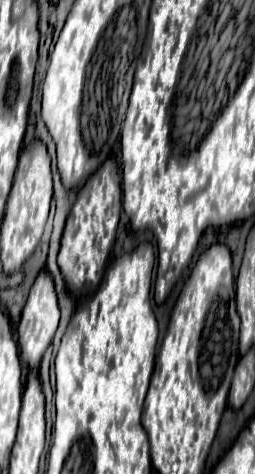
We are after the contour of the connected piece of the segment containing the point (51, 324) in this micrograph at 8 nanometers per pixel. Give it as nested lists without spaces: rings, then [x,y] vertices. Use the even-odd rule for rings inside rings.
[[[40,272],[32,290],[30,290],[28,302],[26,302],[24,312],[22,312],[22,320],[18,324],[20,356],[22,356],[22,362],[26,364],[28,370],[38,370],[40,368],[42,356],[44,356],[46,348],[52,344],[58,322],[60,322],[60,310],[58,310],[58,300],[56,300],[56,292],[54,292],[54,282],[52,282],[48,272]]]

